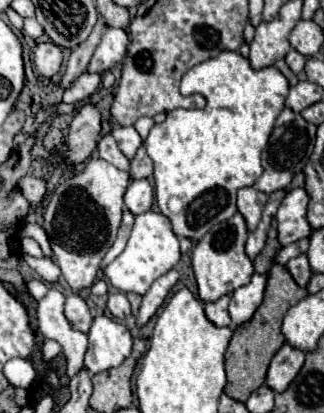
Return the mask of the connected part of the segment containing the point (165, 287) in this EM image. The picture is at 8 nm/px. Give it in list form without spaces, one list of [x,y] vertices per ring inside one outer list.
[[[170,270],[170,272],[166,272],[164,276],[160,276],[160,278],[150,286],[148,294],[142,298],[142,306],[140,306],[140,312],[138,312],[138,316],[136,316],[136,326],[138,326],[138,328],[144,326],[144,324],[156,314],[156,310],[164,304],[168,292],[170,292],[172,286],[178,282],[178,276],[180,276],[180,274],[178,274],[176,270]]]

